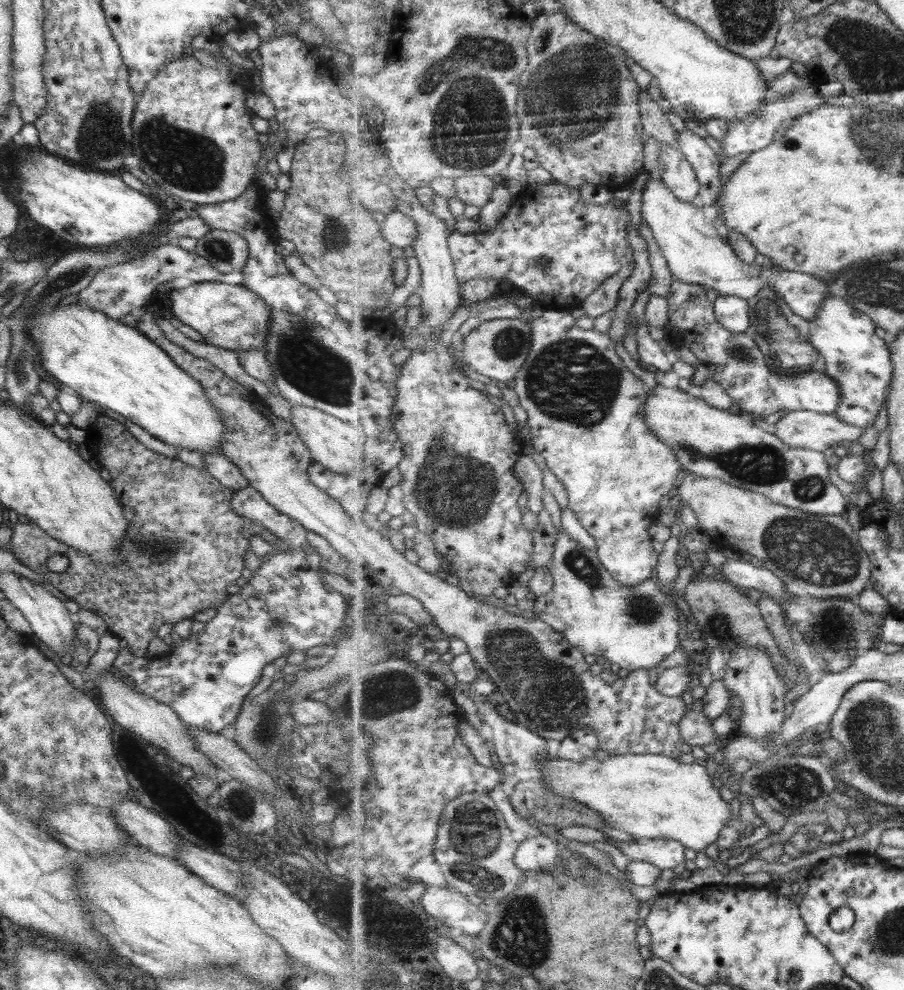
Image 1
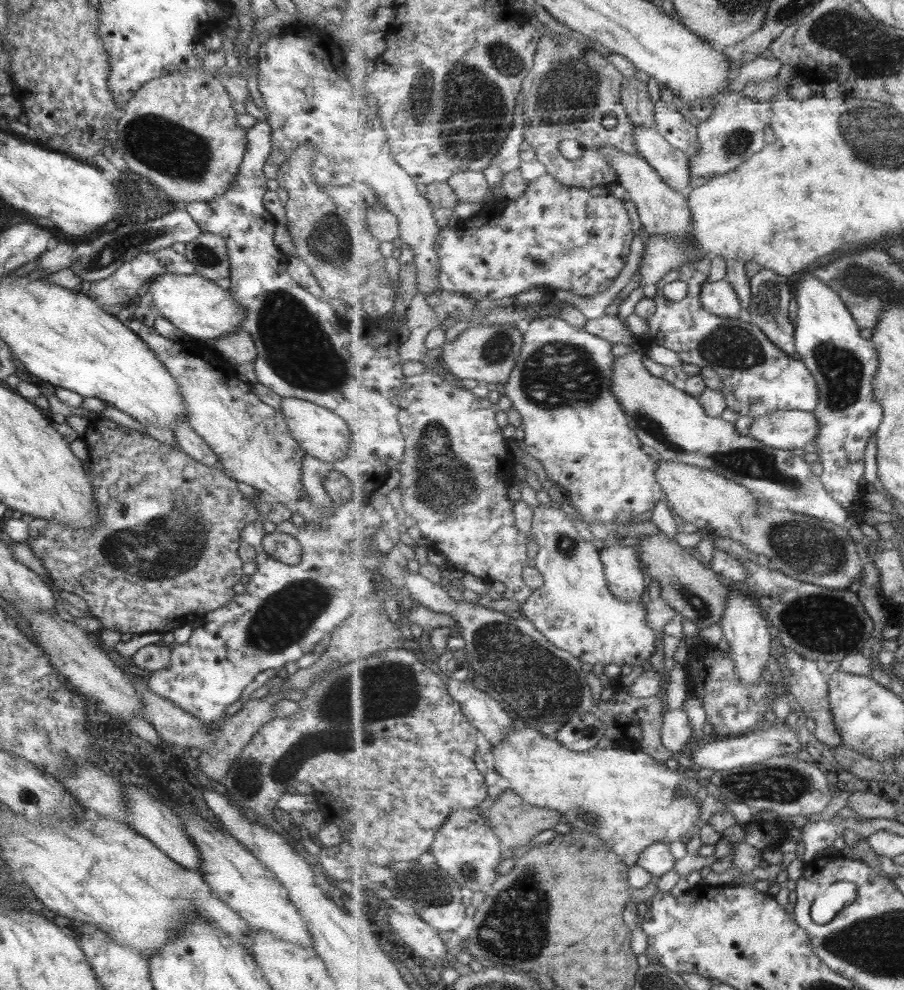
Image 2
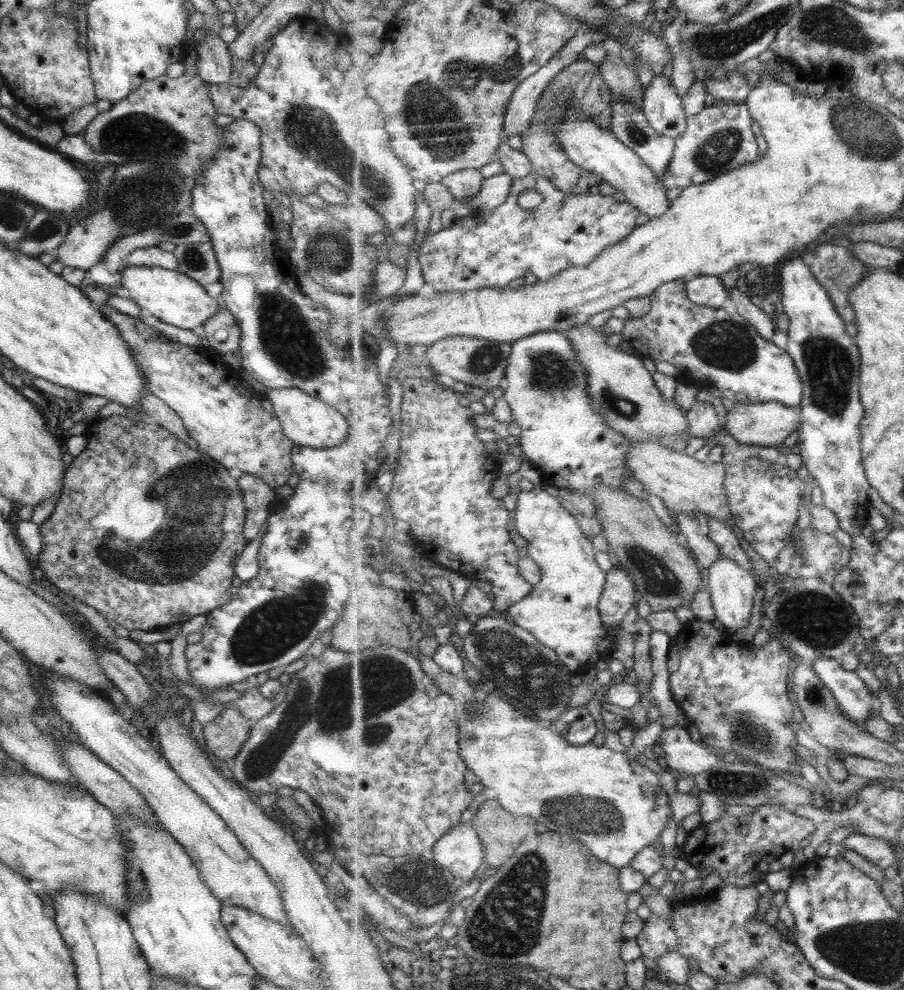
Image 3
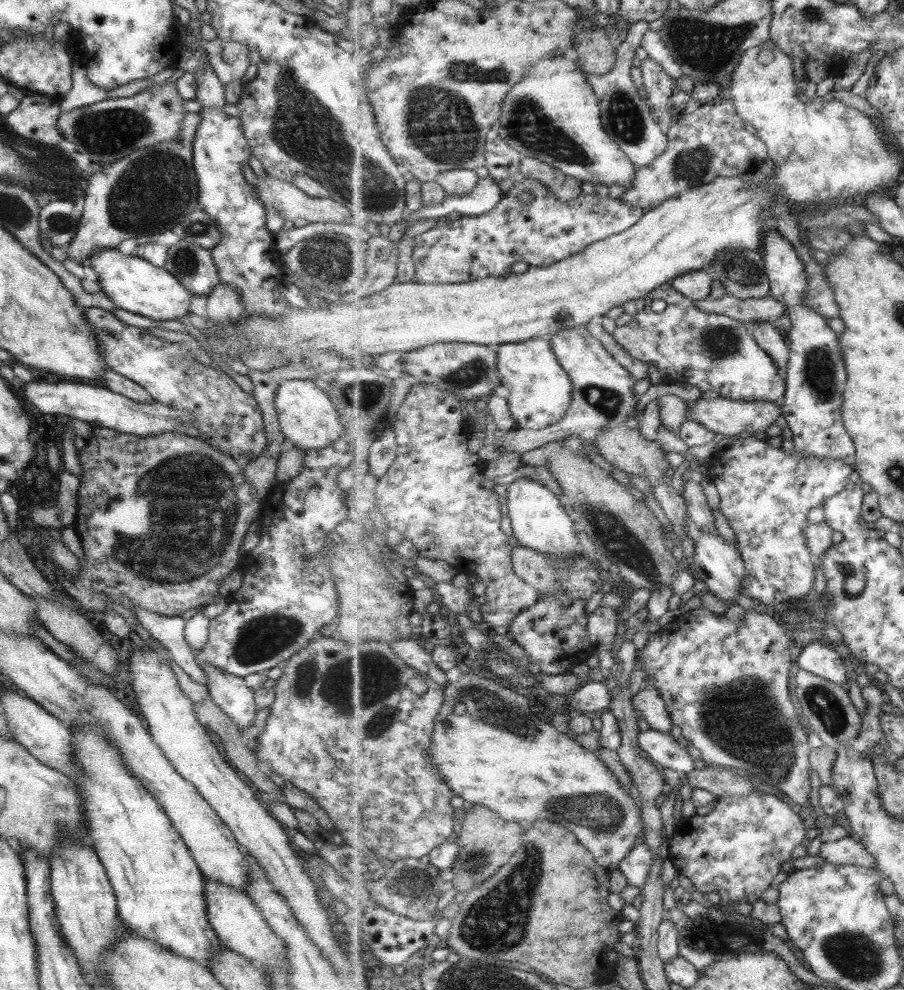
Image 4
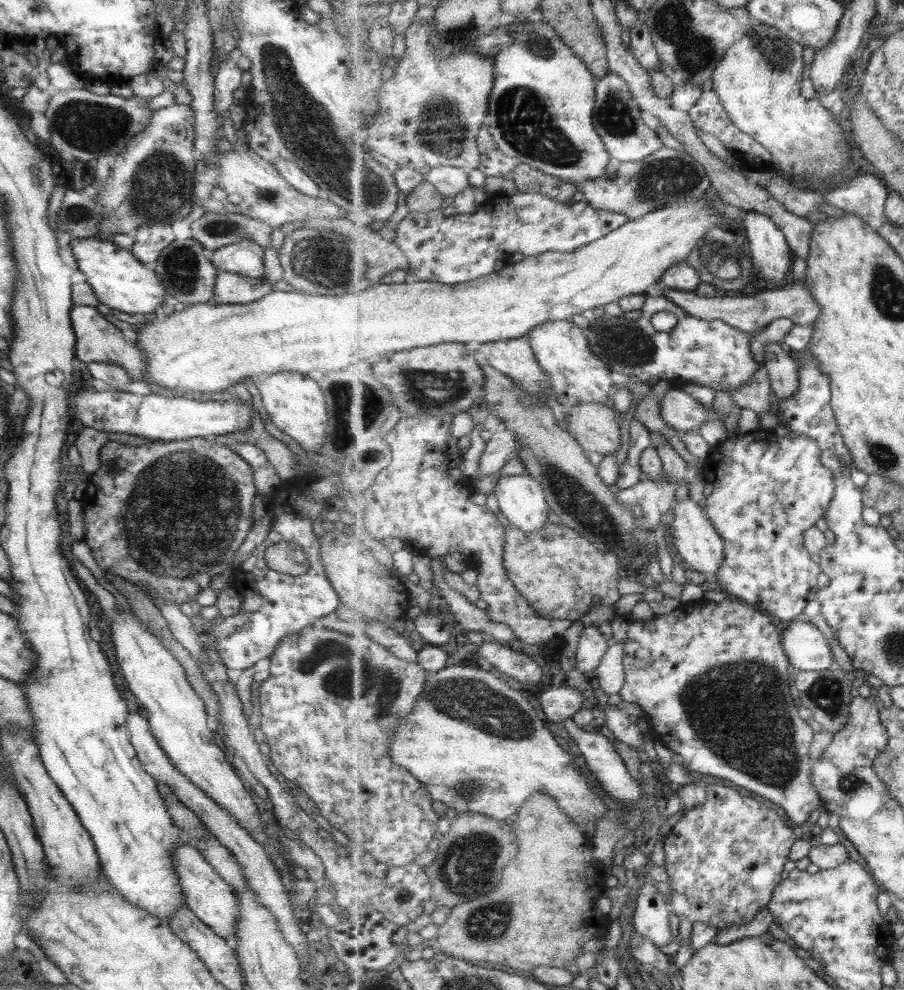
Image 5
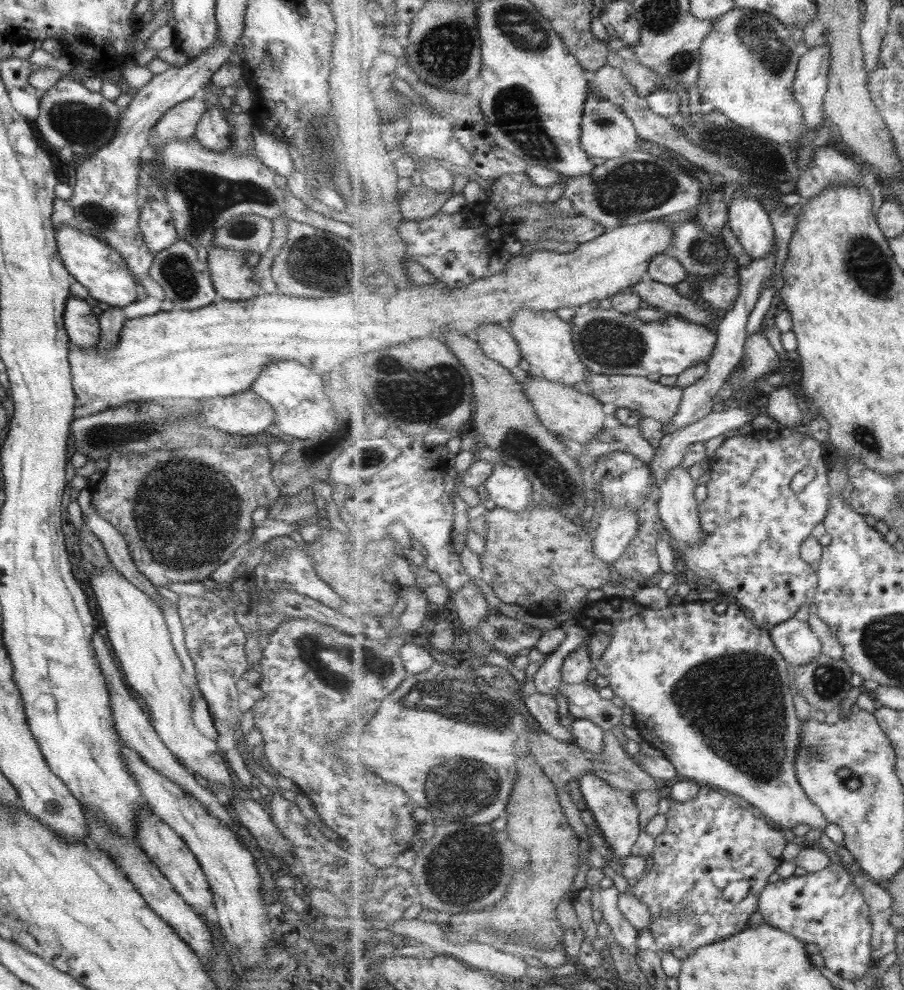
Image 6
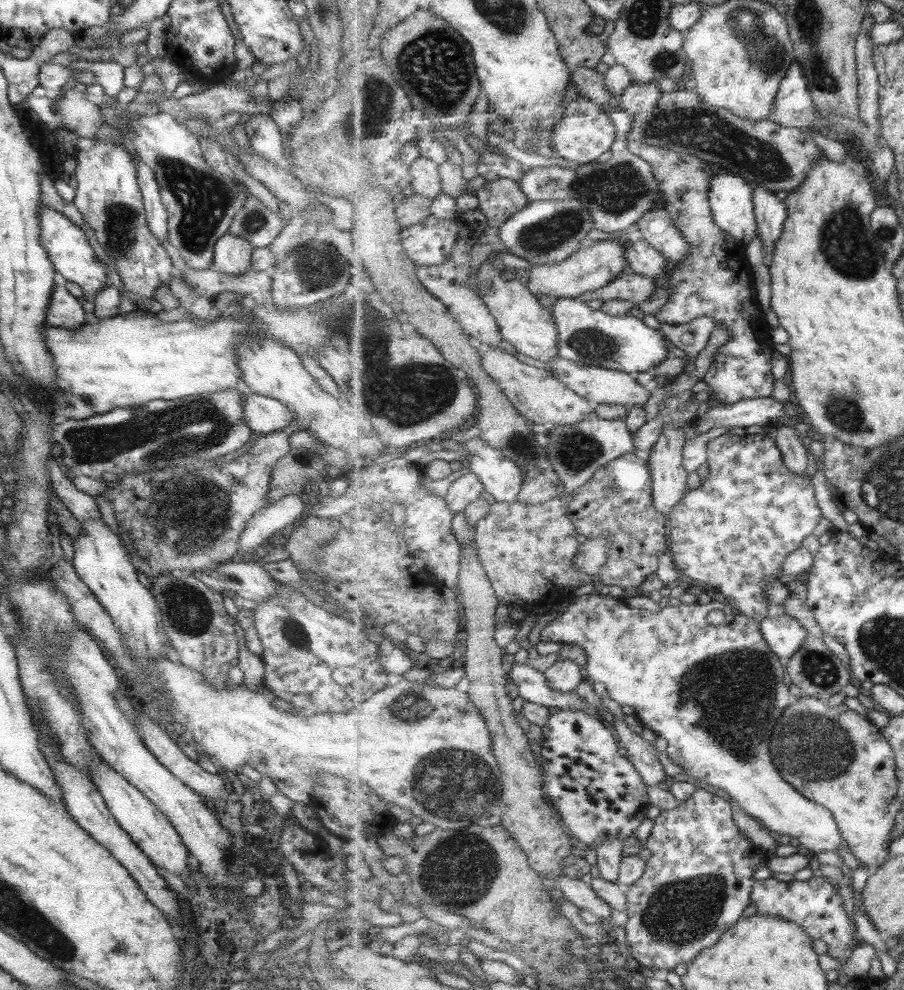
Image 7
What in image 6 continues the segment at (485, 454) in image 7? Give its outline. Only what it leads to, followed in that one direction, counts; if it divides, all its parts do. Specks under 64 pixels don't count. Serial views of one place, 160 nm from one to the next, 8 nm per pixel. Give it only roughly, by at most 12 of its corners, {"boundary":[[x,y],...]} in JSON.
{"boundary":[[497,464],[486,486],[496,506],[521,512],[539,500],[523,469]]}

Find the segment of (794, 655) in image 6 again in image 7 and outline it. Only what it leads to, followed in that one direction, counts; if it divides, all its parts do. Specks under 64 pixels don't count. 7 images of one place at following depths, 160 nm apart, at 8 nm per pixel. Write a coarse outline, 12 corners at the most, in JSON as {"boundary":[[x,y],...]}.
{"boundary":[[786,613],[761,621],[775,654],[789,660],[807,630]]}

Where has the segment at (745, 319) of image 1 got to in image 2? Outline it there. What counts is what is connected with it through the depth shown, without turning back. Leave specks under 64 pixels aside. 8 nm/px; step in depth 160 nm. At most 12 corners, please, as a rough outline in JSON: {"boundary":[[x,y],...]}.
{"boundary":[[733,285],[702,286],[702,305],[720,317],[745,318]]}

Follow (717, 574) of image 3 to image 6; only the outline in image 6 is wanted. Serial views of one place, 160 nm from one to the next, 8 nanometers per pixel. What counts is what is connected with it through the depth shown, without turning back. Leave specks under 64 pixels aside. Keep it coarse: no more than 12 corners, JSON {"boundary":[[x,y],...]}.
{"boundary":[[688,469],[656,492],[666,530],[681,546],[705,542]]}

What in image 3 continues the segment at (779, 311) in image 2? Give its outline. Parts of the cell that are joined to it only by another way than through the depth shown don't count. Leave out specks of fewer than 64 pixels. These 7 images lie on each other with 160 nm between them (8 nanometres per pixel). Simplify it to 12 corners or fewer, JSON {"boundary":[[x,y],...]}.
{"boundary":[[746,262],[737,287],[775,318],[782,281],[778,267]]}

